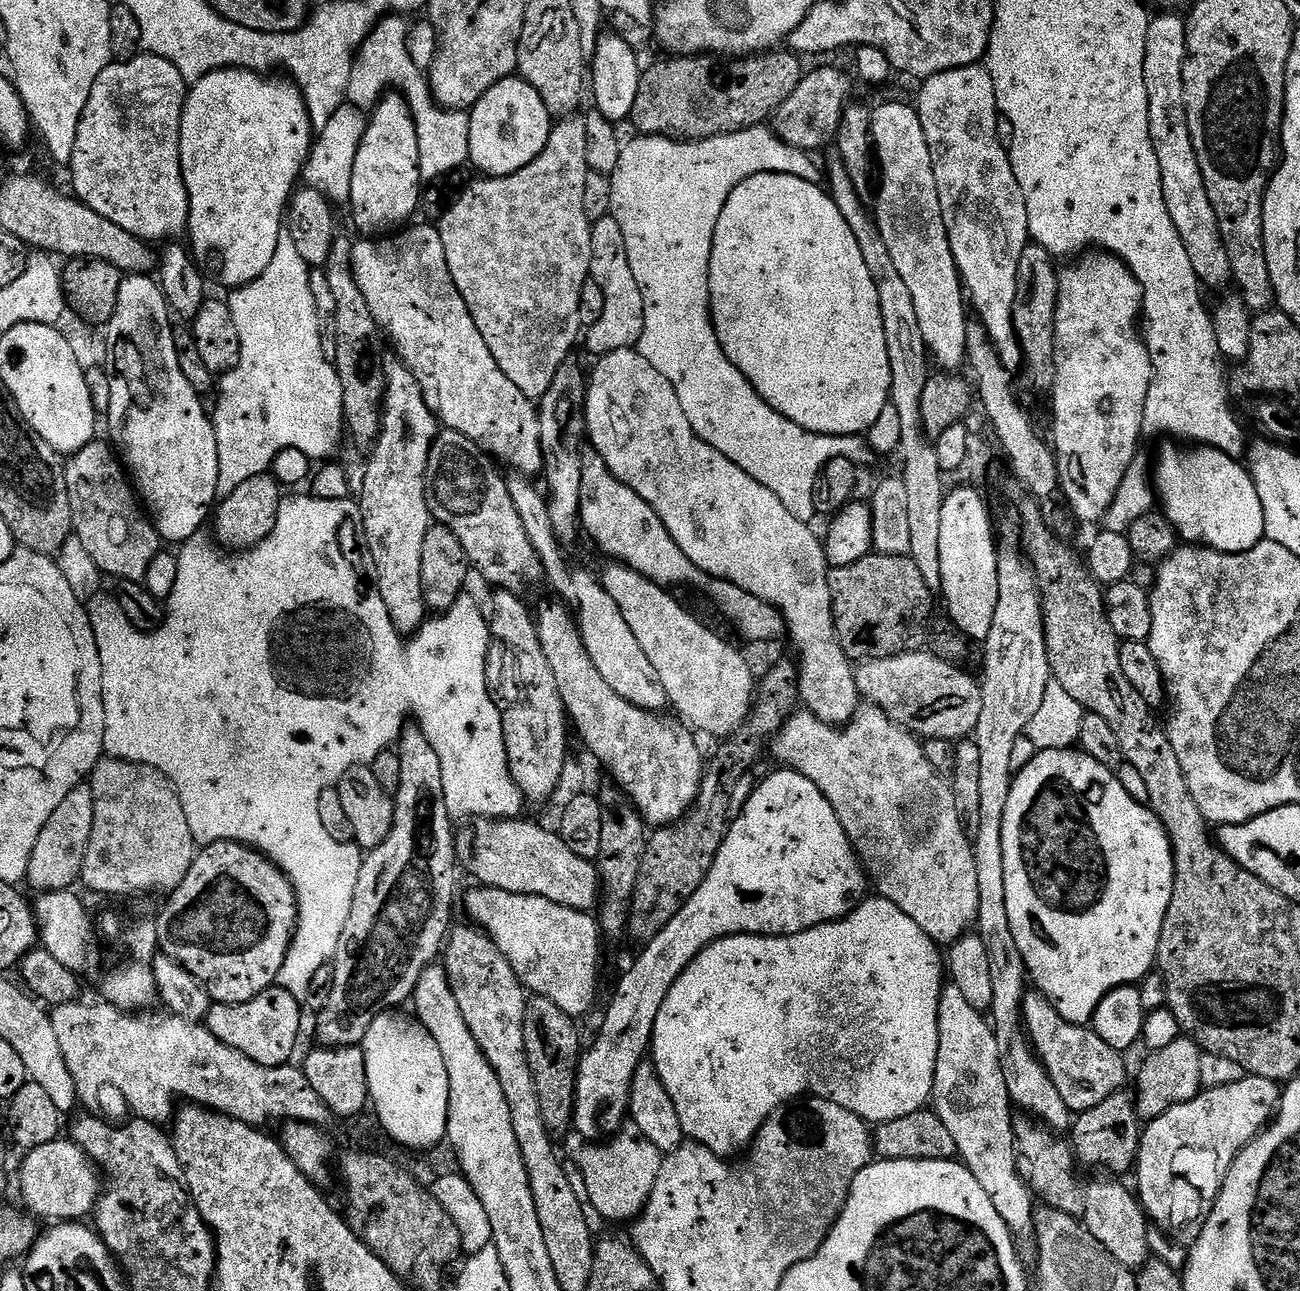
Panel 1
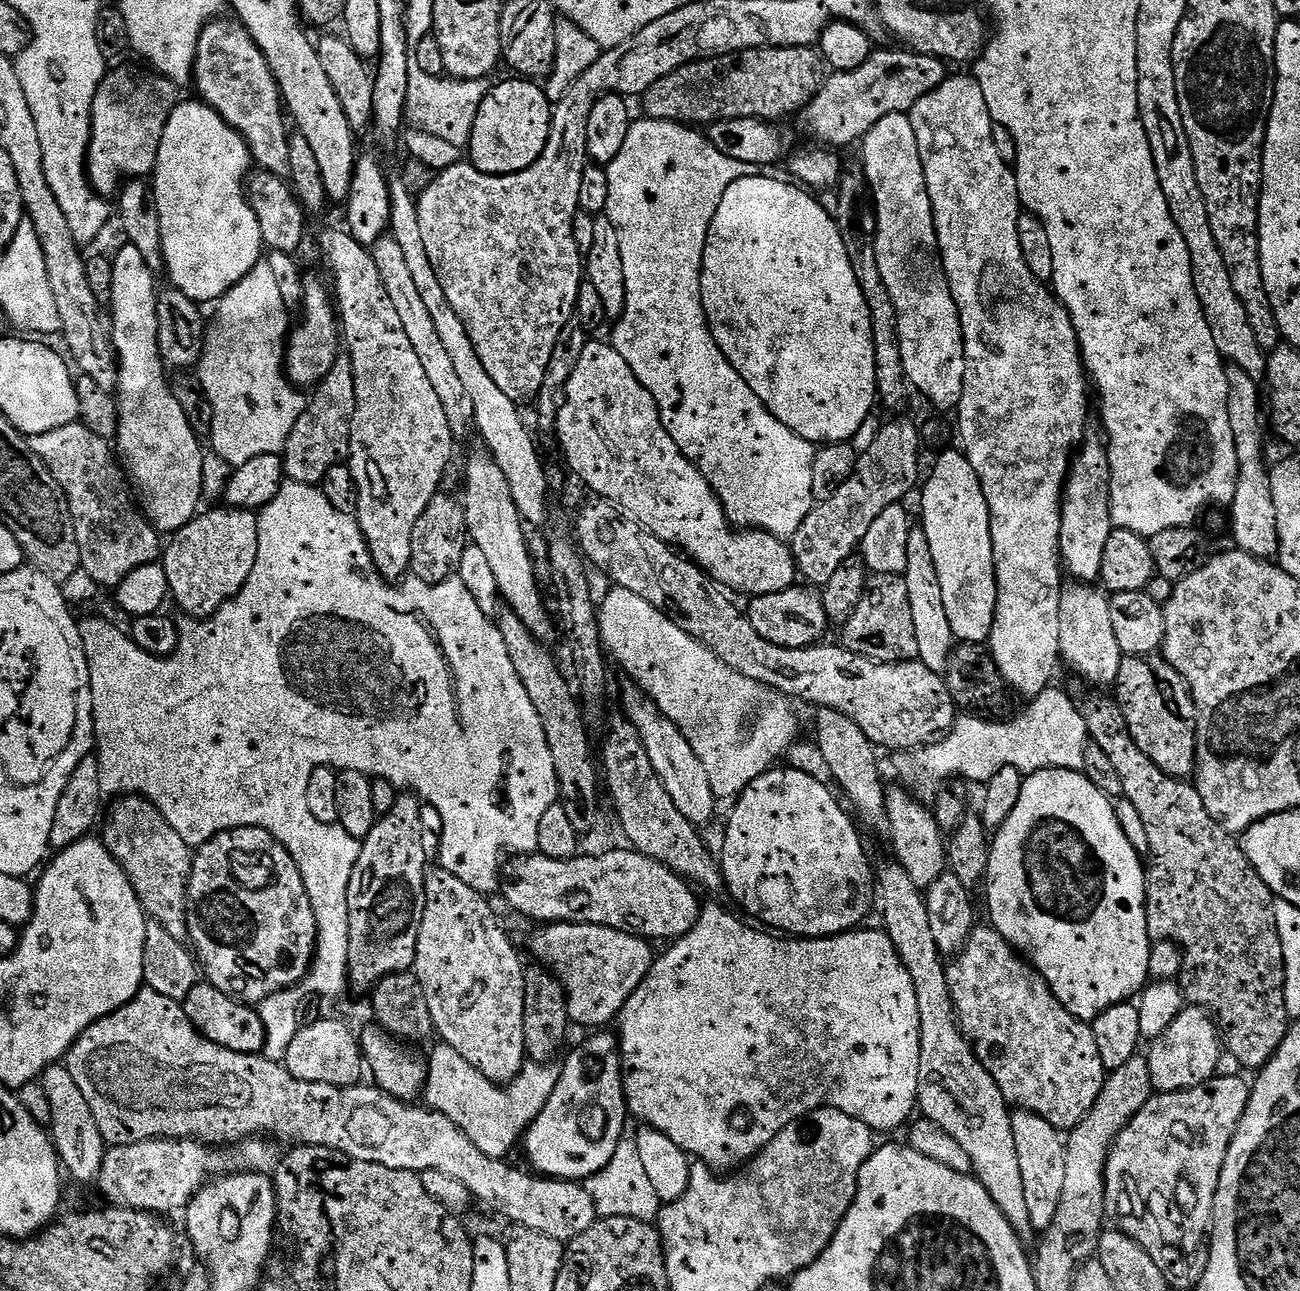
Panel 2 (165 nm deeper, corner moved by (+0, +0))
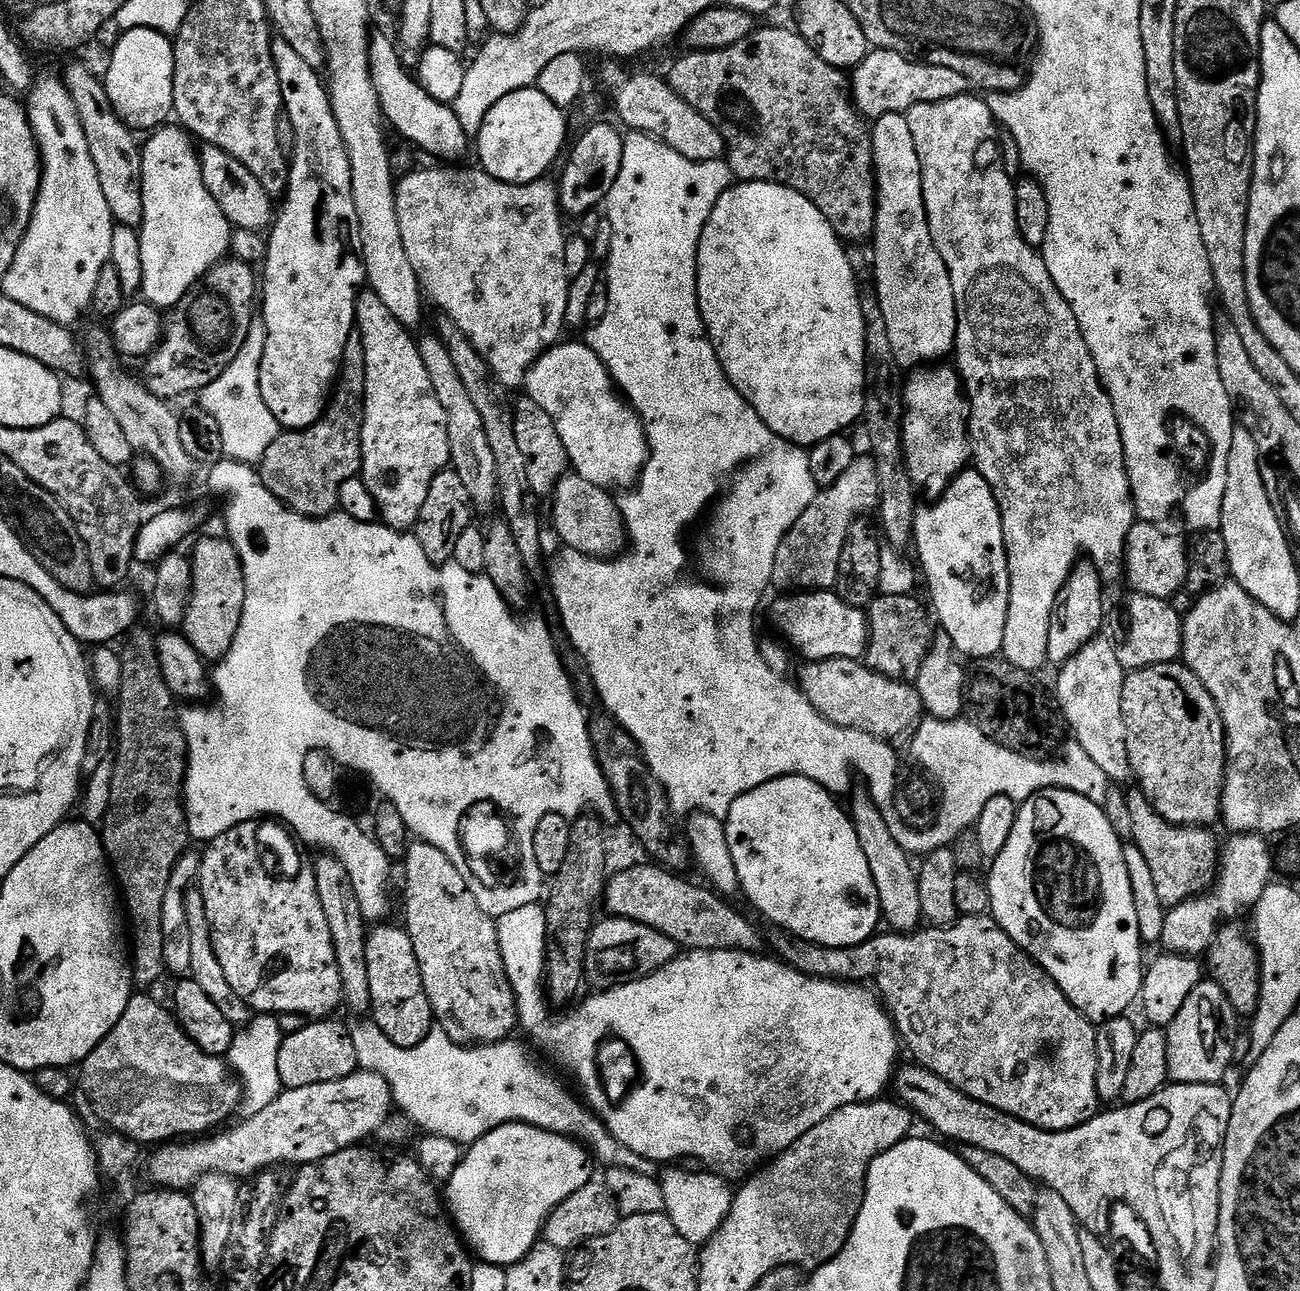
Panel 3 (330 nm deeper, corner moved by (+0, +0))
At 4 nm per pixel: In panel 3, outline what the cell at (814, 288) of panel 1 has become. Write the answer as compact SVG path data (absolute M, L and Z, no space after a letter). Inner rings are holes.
M749 179L748 184L733 183L720 195L706 226L702 230L702 238L698 246L696 259L696 285L698 286L698 302L704 326L708 330L708 339L716 348L718 358L724 367L724 373L730 382L750 402L750 406L778 434L791 444L811 446L831 436L847 433L848 427L866 412L866 389L868 383L868 359L866 358L866 330L868 323L864 320L865 301L860 301L860 288L856 285L858 276L851 269L848 259L848 248L842 243L830 222L802 194L790 190L781 184L767 184Z

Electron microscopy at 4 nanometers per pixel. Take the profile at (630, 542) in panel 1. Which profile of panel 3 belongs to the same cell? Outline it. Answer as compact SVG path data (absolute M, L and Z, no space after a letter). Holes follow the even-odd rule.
M825 590L781 596L784 597L772 604L772 620L781 632L779 635L793 649L796 647L805 656L805 661L860 660L867 653L870 637L867 615L861 609L850 606L843 595Z

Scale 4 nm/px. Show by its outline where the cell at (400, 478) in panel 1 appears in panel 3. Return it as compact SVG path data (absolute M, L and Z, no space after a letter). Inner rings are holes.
M361 291L356 302L356 323L366 358L362 479L370 494L374 494L383 523L397 530L412 530L422 514L426 494L430 494L430 482L434 482L436 475L449 467L452 459L446 410L442 402L438 402L438 394L434 390L434 382L430 382L430 374L426 374L426 362L422 362L417 337L412 337L415 335L400 324L398 318L390 314L390 310L386 310L386 302L382 302L376 292Z

